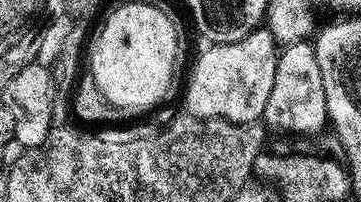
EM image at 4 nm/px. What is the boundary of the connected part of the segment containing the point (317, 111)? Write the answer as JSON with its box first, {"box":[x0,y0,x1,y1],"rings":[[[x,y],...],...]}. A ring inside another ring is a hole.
{"box":[262,41,327,134],"rings":[[[309,41],[291,42],[281,47],[276,64],[276,80],[272,80],[272,93],[268,95],[268,104],[264,108],[262,118],[267,127],[275,126],[276,129],[287,130],[290,134],[314,134],[322,125],[327,125],[324,80],[320,80],[320,64]]]}

